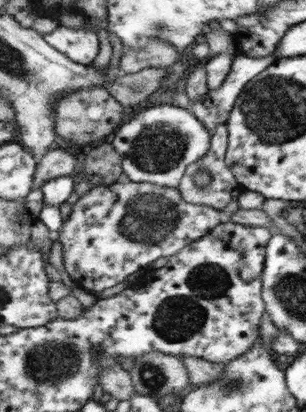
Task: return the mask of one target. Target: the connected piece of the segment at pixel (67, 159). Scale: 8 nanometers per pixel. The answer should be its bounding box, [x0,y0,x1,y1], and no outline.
[35,148,75,188]

